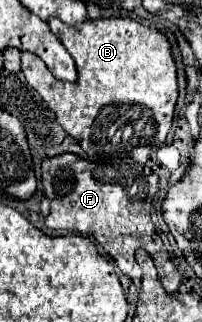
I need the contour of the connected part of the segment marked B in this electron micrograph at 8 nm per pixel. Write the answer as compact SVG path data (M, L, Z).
M52 17L48 25L74 57L78 83L56 81L34 54L22 53L26 81L42 95L90 161L120 165L132 159L146 165L152 149L166 141L178 99L178 69L164 33L132 19L98 19L70 27Z

